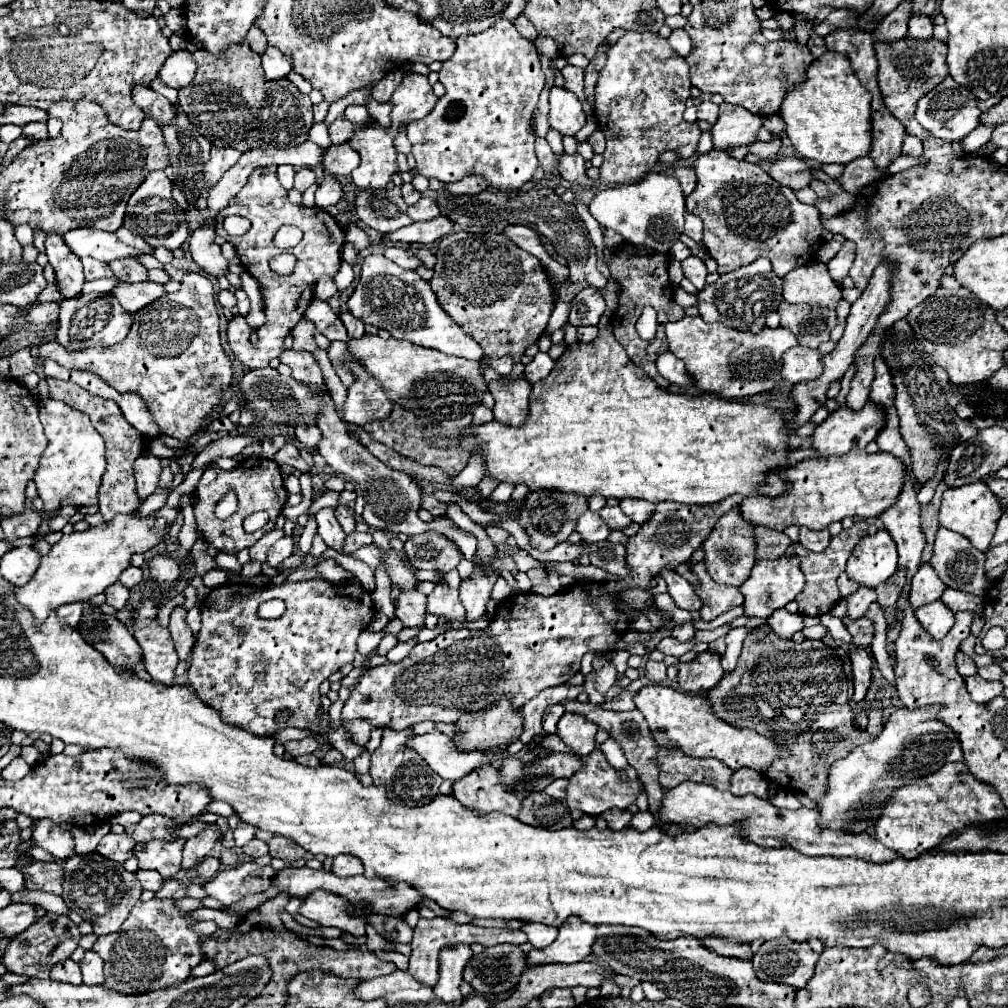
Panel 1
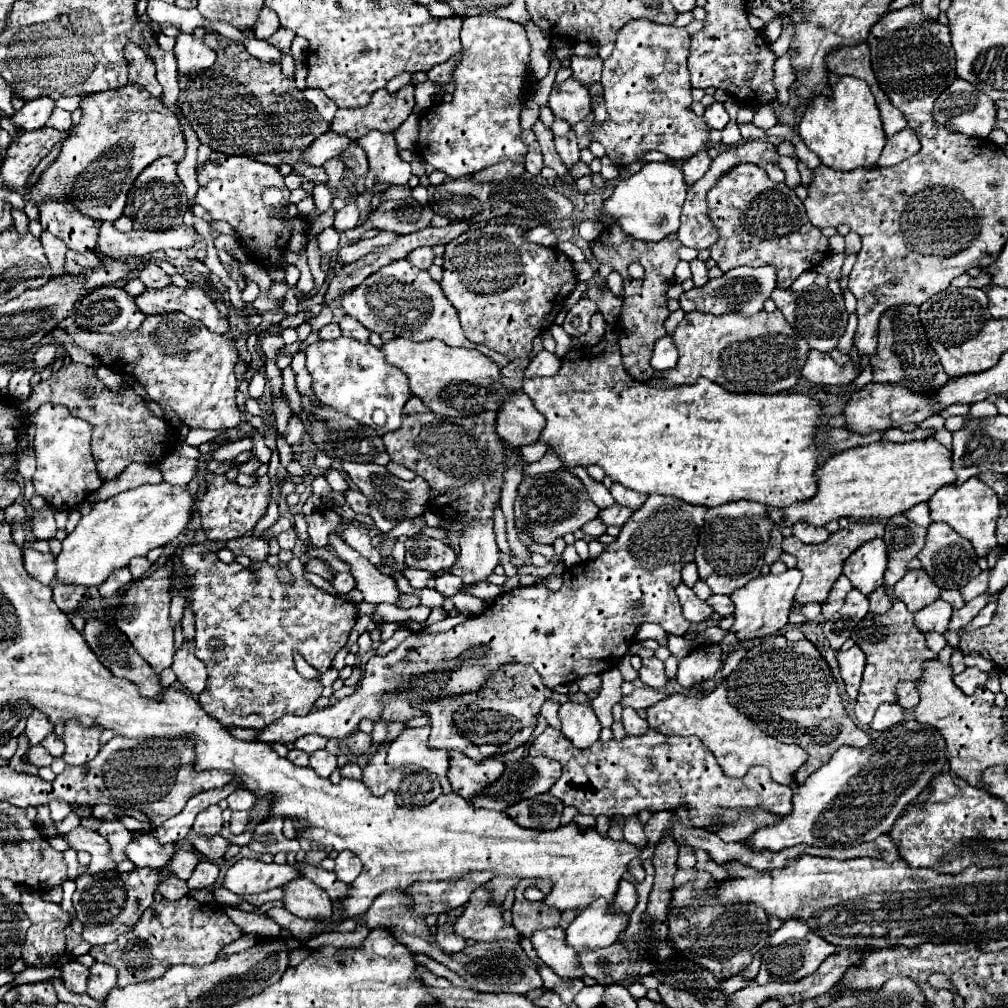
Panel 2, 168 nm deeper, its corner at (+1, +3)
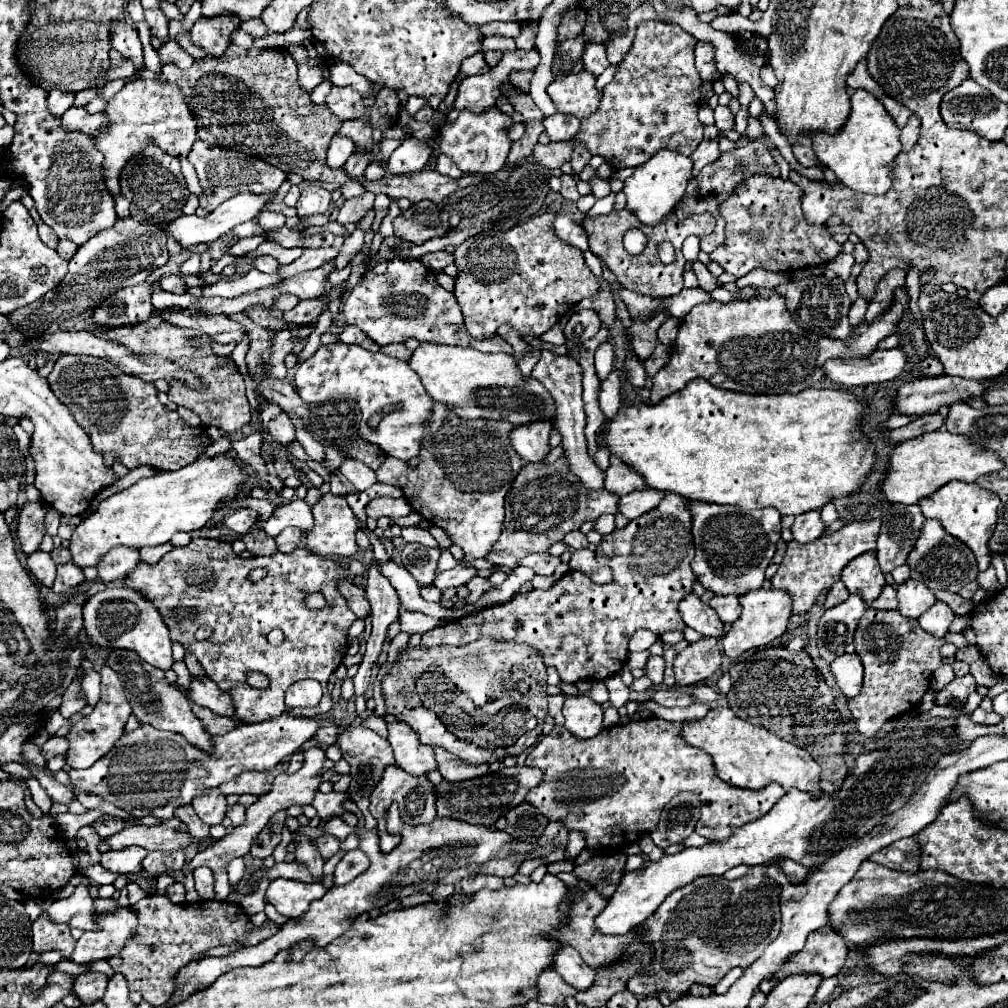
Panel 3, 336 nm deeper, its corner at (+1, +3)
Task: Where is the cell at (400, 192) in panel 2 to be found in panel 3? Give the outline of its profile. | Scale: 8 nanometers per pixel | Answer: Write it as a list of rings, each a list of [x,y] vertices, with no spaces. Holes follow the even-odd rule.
[[[378,193],[376,195],[376,201],[374,201],[374,211],[376,211],[376,221],[374,221],[374,225],[372,225],[372,229],[374,231],[378,231],[378,225],[380,225],[380,221],[382,221],[382,217],[388,213],[388,207],[390,207],[390,203],[392,203],[392,199],[388,199],[388,195],[384,195],[384,193]]]

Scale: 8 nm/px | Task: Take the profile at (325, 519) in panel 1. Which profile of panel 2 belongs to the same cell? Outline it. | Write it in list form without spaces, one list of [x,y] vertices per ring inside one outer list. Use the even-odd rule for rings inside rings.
[[[342,545],[338,549],[338,555],[342,561],[350,565],[350,573],[354,575],[356,585],[364,593],[366,601],[378,601],[388,593],[388,603],[394,603],[394,605],[398,603],[400,591],[392,577],[386,577],[384,573],[380,573],[368,559],[364,559],[360,553],[350,549],[348,545]]]

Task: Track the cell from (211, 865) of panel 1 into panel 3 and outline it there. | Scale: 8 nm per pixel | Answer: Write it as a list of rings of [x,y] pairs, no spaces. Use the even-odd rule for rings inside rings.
[[[208,867],[194,869],[194,881],[196,881],[196,891],[202,901],[214,899],[214,873]]]

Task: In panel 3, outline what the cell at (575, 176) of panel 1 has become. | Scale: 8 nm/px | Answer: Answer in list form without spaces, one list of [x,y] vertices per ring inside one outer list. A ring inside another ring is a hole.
[[[556,113],[544,119],[544,127],[550,141],[572,141],[580,129],[580,119],[576,119],[574,115]]]

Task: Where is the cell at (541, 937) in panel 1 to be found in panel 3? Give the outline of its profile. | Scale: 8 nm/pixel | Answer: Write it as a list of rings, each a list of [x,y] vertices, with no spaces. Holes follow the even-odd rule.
[[[560,945],[556,959],[552,959],[552,969],[572,987],[588,989],[594,981],[594,971],[580,959],[580,953],[572,945]]]

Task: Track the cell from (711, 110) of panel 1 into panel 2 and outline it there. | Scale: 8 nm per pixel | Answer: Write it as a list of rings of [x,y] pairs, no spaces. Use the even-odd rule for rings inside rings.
[[[714,103],[714,105],[710,105],[710,107],[706,109],[704,121],[706,121],[706,125],[708,125],[710,129],[722,131],[722,129],[728,125],[730,117],[728,117],[728,113],[726,113],[726,109],[724,109],[722,103]]]

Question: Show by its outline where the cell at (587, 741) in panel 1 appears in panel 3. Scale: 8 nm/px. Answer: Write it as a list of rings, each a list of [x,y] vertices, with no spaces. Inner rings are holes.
[[[586,695],[566,697],[562,713],[564,713],[564,719],[566,719],[564,727],[572,735],[576,735],[578,739],[596,737],[604,729],[604,725],[602,725],[604,709]]]

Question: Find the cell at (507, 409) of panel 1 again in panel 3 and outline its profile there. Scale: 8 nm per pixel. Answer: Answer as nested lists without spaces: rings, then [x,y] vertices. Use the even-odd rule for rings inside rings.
[[[548,421],[526,423],[520,427],[514,427],[514,431],[510,433],[510,443],[514,451],[520,453],[522,459],[530,463],[538,463],[550,451],[550,445],[548,445],[550,431],[552,431],[552,423]]]

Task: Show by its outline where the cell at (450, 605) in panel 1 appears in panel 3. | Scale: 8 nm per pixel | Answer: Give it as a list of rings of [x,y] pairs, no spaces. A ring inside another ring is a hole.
[[[456,565],[454,569],[450,571],[442,571],[436,575],[436,581],[434,585],[438,589],[448,589],[448,587],[460,587],[460,585],[466,585],[472,577],[476,577],[478,571],[474,567],[464,567],[464,565]]]

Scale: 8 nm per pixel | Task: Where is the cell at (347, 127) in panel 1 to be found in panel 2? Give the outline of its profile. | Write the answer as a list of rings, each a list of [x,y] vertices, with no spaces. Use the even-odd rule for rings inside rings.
[[[408,83],[398,93],[392,95],[386,89],[378,89],[366,107],[338,109],[332,121],[332,131],[348,135],[350,139],[360,139],[372,129],[392,133],[408,119],[412,107],[414,107],[414,85]]]

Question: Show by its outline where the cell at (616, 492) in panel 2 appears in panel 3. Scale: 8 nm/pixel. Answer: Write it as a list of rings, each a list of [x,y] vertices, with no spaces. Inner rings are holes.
[[[616,457],[610,459],[610,469],[606,471],[606,489],[608,491],[622,497],[632,491],[642,491],[644,487],[646,487],[644,479],[636,471],[632,471],[624,463],[620,463],[620,459],[616,459]]]

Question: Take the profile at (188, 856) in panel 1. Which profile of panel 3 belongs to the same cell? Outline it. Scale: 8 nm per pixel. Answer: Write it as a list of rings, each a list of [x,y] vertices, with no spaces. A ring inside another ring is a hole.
[[[208,789],[206,793],[194,797],[192,807],[206,825],[218,825],[226,815],[226,799],[218,789]]]

